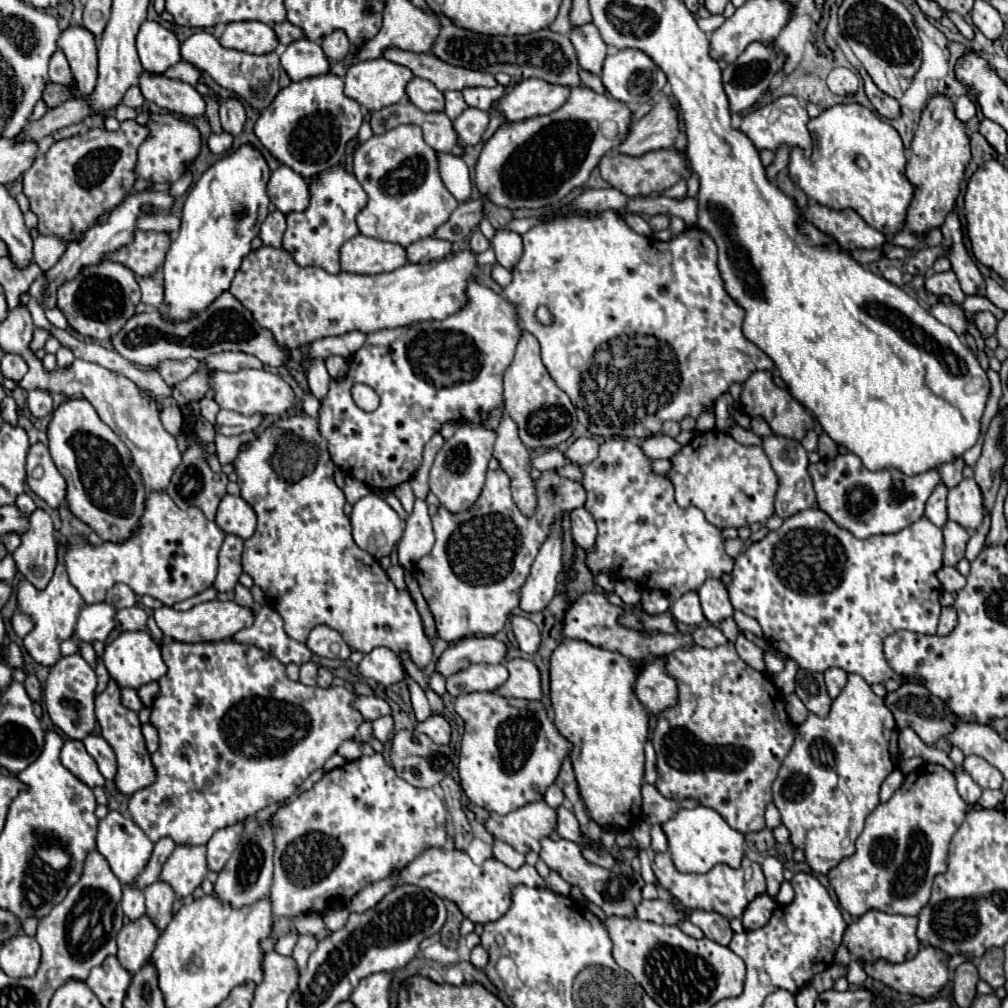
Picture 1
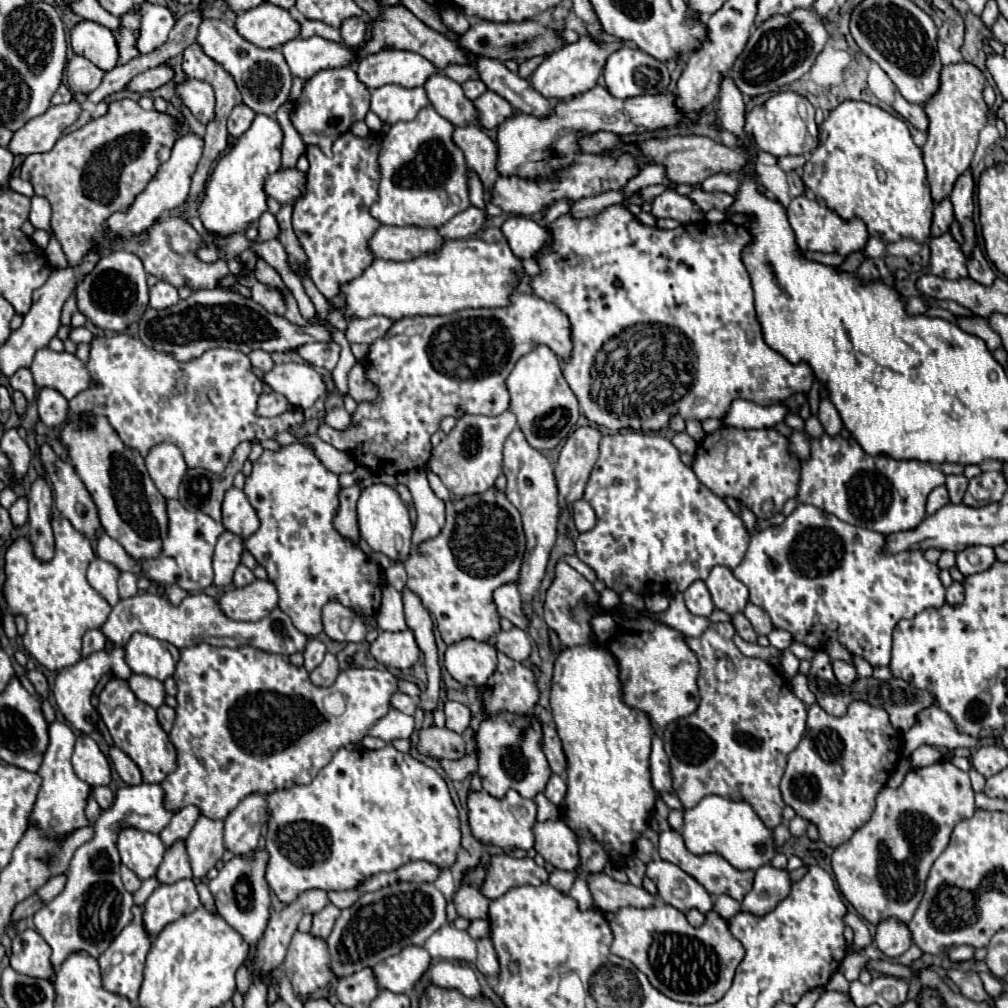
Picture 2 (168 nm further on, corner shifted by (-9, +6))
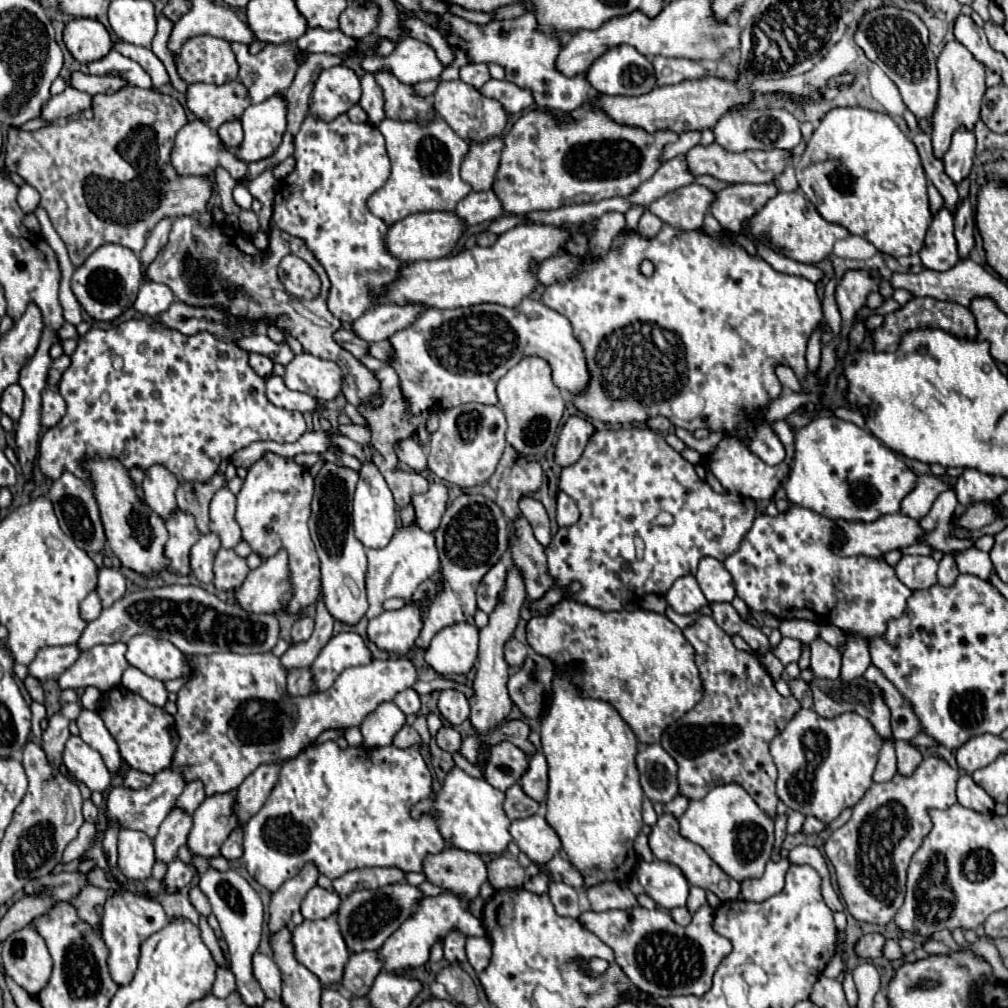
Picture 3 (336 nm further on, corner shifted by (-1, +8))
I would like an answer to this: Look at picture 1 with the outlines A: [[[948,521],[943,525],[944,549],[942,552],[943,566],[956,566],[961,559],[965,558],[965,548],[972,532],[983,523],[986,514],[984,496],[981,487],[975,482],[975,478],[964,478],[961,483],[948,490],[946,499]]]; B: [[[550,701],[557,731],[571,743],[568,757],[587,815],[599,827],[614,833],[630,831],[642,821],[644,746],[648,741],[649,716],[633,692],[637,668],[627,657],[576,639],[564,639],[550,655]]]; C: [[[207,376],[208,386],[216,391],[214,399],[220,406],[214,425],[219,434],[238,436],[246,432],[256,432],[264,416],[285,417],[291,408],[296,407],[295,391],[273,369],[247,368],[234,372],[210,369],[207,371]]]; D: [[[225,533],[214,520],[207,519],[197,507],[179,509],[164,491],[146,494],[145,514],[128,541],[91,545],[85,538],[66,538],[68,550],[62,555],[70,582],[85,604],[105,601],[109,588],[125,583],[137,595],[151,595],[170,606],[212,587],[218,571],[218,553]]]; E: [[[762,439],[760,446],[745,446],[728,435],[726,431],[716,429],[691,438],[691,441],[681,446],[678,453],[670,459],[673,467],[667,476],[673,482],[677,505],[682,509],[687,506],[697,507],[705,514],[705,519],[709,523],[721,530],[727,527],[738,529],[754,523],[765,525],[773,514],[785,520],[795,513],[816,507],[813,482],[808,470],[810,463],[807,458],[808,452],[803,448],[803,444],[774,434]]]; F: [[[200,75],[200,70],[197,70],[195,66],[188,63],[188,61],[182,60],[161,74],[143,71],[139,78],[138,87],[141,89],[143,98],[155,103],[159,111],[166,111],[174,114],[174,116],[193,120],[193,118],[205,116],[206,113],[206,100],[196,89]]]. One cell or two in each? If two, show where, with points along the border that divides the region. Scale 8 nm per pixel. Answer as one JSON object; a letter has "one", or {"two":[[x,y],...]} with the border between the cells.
{"A":{"two":[[948,520],[954,520],[971,533]]},"B":"one","C":{"two":[[220,409],[228,408],[245,414],[261,412],[264,415]]},"D":"one","E":{"two":[[762,445],[778,482],[773,500],[775,513]]},"F":{"two":[[160,74],[176,80],[183,80],[195,86]]}}

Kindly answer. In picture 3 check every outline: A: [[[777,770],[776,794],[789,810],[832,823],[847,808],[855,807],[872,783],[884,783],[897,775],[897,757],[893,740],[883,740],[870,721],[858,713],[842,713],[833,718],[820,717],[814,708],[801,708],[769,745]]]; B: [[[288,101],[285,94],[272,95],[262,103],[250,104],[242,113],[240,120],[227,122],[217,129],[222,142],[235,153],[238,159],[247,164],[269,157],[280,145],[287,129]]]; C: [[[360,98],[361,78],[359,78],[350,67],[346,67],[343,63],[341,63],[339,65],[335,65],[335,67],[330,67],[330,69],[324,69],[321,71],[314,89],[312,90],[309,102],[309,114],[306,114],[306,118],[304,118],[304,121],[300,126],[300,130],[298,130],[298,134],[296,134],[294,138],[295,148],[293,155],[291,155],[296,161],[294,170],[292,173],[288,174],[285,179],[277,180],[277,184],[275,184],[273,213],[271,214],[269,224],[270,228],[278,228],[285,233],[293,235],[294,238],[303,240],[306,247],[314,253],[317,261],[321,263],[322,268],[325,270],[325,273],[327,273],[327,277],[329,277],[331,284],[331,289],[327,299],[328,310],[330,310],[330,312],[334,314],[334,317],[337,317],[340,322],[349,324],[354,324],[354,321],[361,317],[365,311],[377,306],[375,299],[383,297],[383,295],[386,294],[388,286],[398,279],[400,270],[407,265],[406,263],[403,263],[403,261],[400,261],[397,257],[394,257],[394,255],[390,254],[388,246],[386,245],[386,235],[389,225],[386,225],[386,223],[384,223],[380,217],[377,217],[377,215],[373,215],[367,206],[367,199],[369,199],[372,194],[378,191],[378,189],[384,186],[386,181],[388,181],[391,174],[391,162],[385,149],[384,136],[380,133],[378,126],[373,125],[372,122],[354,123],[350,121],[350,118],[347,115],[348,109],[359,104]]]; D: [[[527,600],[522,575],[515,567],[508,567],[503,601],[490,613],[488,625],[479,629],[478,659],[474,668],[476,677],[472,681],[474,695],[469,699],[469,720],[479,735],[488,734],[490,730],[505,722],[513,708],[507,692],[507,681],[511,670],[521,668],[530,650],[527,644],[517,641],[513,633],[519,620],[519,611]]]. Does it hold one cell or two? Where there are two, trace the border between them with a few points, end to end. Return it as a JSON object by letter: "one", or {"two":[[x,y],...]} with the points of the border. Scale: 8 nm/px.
{"A":{"two":[[883,740],[872,774],[873,781]]},"B":{"two":[[239,120],[243,138],[241,143],[233,150]]},"C":{"two":[[309,114],[311,113],[324,120],[330,120],[339,113],[346,114]]},"D":{"two":[[512,635],[505,642],[503,649],[505,662],[511,669]]}}

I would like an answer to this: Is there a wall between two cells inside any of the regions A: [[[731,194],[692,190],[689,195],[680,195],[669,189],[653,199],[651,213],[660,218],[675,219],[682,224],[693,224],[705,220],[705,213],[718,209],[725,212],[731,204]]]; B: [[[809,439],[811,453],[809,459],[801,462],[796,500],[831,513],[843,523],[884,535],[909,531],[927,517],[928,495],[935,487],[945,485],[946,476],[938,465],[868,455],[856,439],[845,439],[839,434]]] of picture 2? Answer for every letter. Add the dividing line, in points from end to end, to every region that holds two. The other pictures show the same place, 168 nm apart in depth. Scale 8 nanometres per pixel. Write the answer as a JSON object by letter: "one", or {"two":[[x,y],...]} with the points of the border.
{"A":{"two":[[686,197],[695,205],[704,214]]},"B":"one"}

